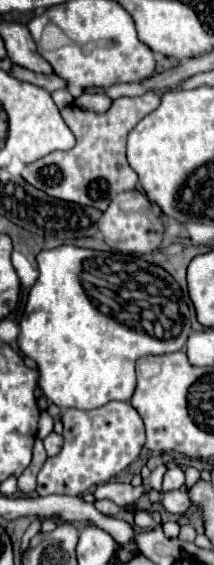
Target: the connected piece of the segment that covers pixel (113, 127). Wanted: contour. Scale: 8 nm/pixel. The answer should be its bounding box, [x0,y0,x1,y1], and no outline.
[22,91,160,211]

